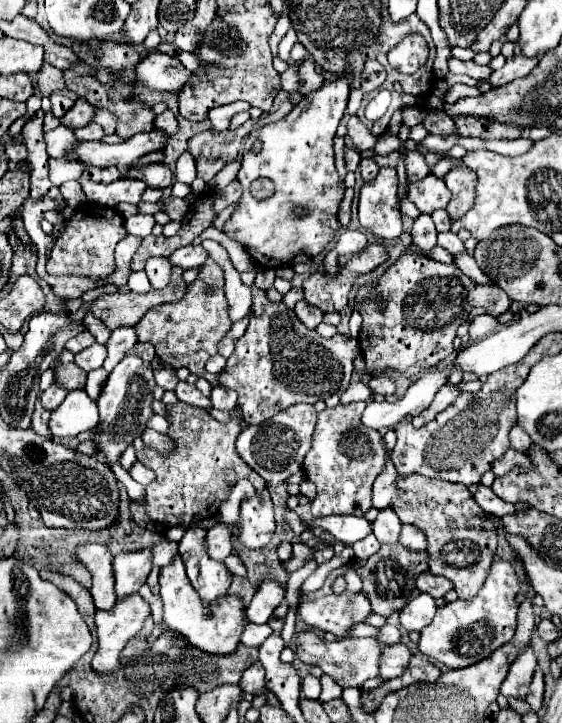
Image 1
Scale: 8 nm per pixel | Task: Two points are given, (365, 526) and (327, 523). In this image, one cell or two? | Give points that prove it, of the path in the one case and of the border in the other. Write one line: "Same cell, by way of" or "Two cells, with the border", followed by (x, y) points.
Same cell, by way of (335, 529)

